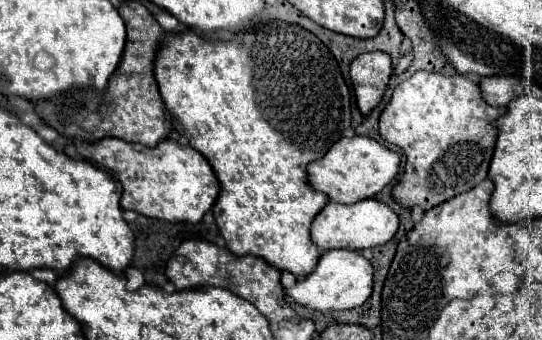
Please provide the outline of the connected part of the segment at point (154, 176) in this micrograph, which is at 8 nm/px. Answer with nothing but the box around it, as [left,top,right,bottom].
[78,138,220,224]

